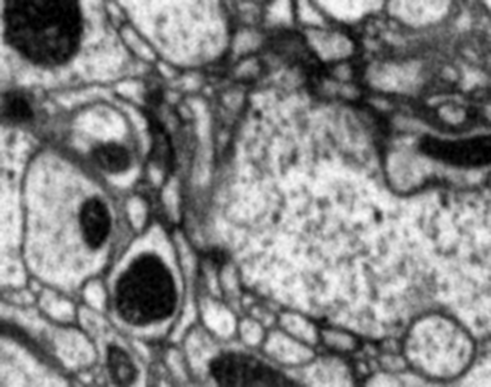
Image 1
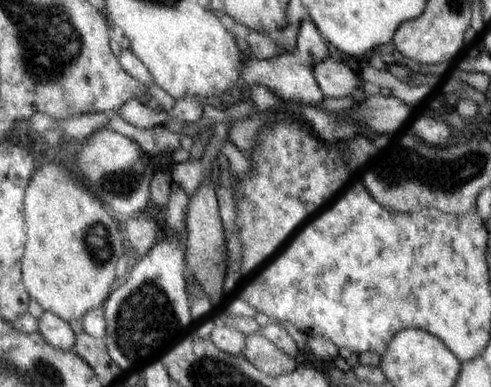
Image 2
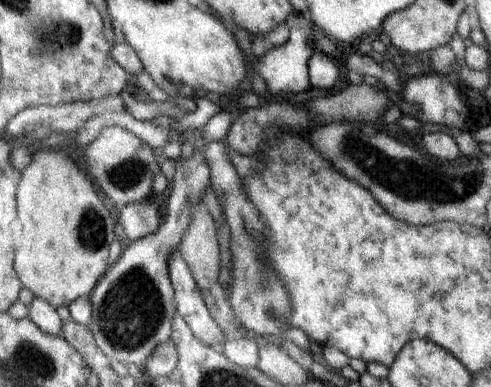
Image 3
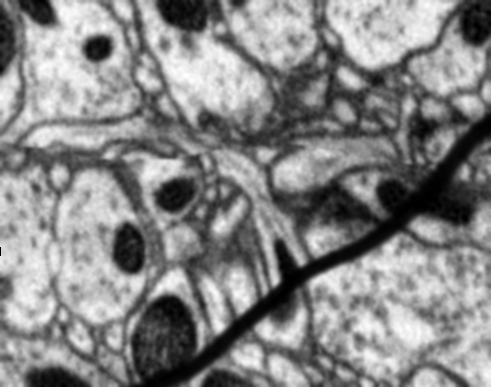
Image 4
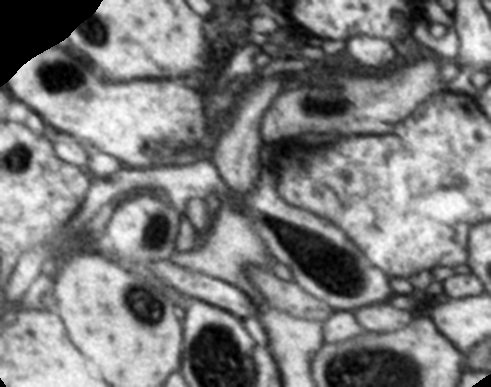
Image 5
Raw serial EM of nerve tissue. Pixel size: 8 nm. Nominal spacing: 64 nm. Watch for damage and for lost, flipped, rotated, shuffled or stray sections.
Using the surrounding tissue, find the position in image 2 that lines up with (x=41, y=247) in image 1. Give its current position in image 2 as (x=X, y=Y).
(x=42, y=275)

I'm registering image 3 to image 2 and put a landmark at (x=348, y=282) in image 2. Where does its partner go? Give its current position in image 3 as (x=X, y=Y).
(x=359, y=293)

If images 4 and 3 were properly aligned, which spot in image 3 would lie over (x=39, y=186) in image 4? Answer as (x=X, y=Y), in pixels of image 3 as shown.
(x=0, y=171)

